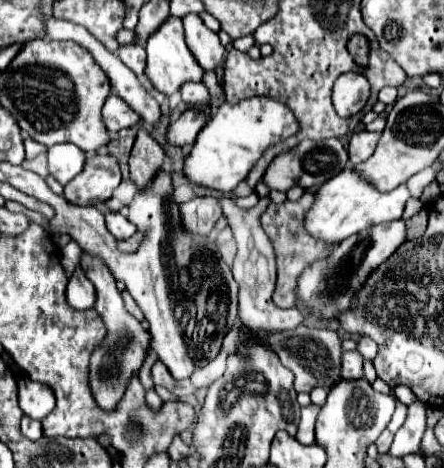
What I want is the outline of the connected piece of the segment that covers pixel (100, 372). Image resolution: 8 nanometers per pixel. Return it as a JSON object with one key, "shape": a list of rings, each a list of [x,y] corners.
{"shape":[[[82,253],[80,267],[84,269],[86,277],[96,287],[98,299],[96,299],[94,309],[100,313],[100,317],[104,319],[104,325],[108,329],[104,341],[96,347],[96,351],[90,359],[90,387],[102,409],[114,409],[118,399],[124,393],[124,385],[128,383],[128,377],[142,367],[144,355],[148,353],[148,347],[150,347],[150,337],[148,337],[146,329],[134,317],[126,315],[122,295],[116,289],[116,281],[114,281],[110,269],[104,265],[104,261],[98,257],[92,257],[88,253]]]}

